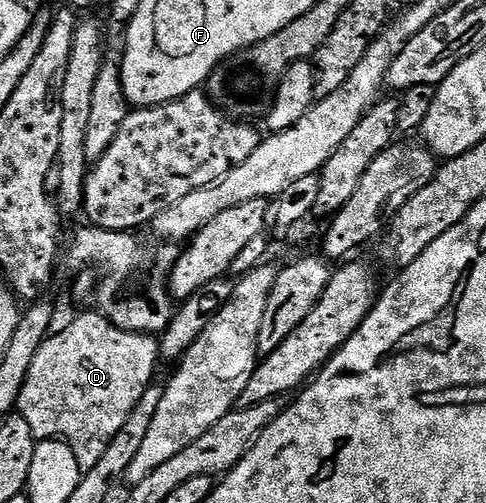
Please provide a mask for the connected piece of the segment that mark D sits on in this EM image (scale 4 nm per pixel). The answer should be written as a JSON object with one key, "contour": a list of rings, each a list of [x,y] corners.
{"contour":[[[98,310],[83,312],[76,320],[69,321],[60,332],[59,329],[52,331],[41,350],[37,350],[37,358],[33,358],[33,366],[29,368],[25,386],[21,388],[18,415],[29,422],[36,441],[66,440],[71,445],[80,469],[88,472],[97,466],[97,462],[101,462],[117,430],[121,430],[129,414],[133,414],[133,406],[137,406],[145,390],[152,387],[155,364],[159,363],[159,342],[154,335],[119,328]]]}

